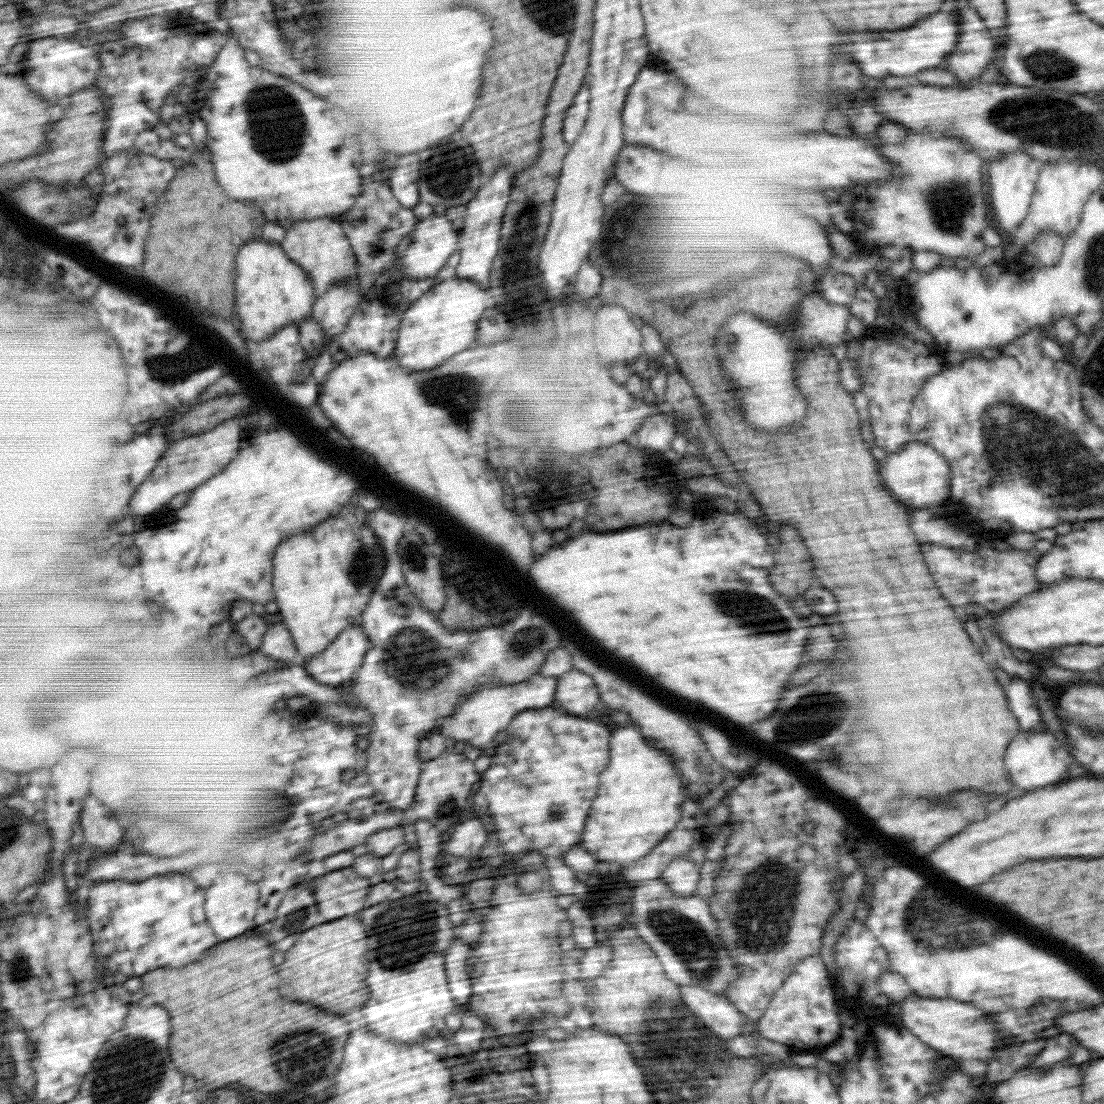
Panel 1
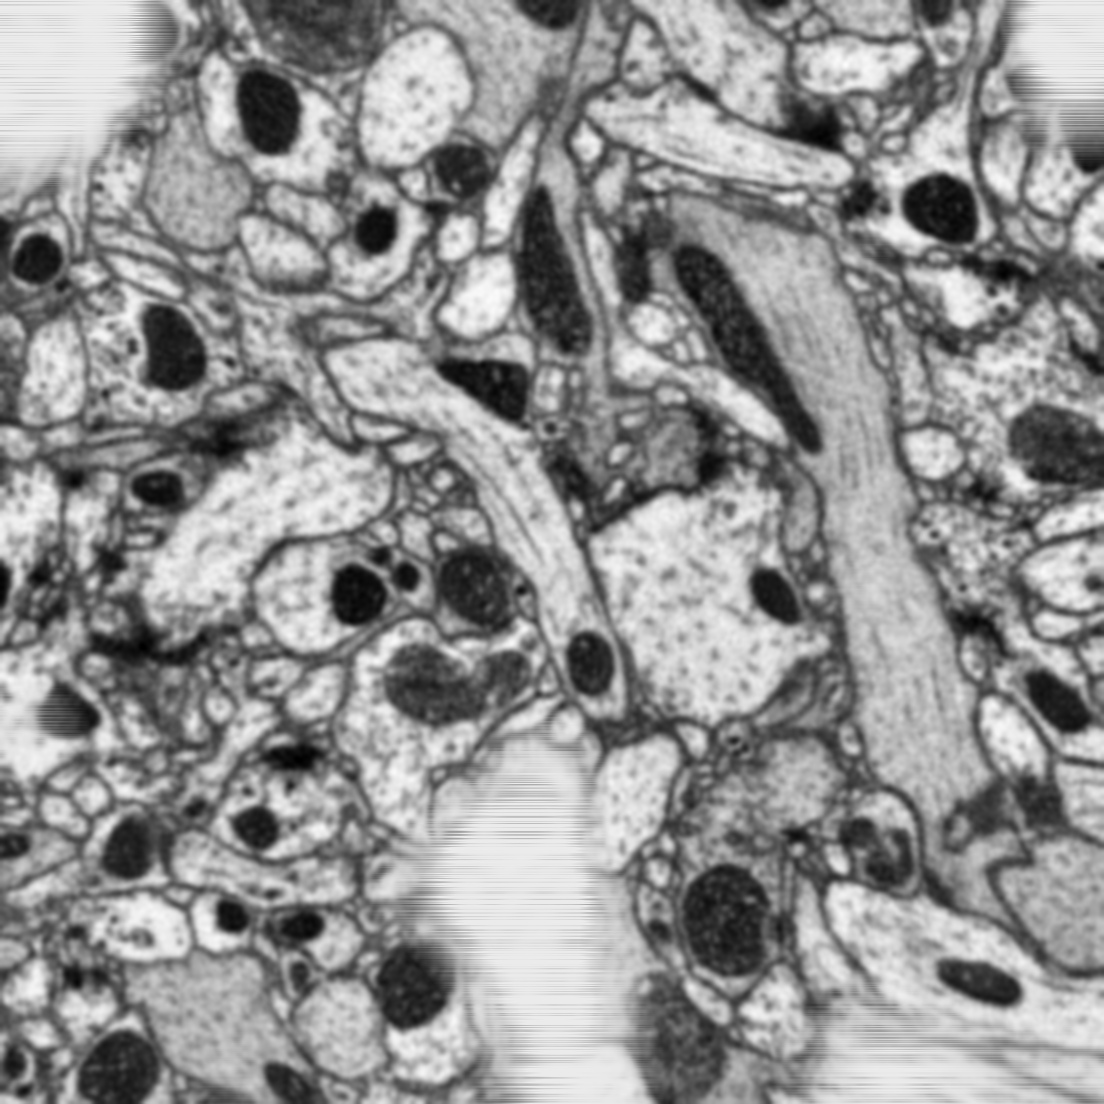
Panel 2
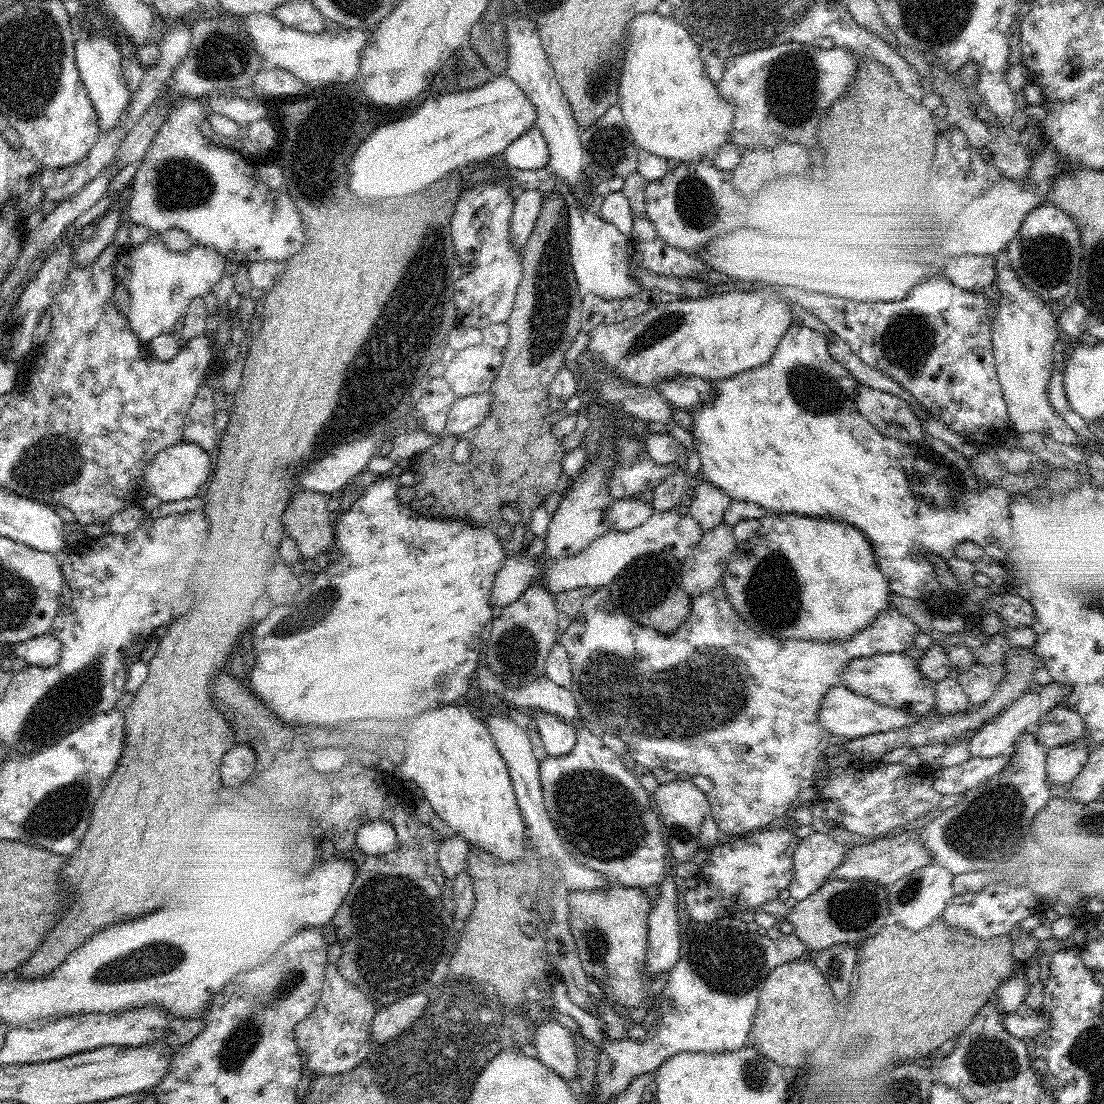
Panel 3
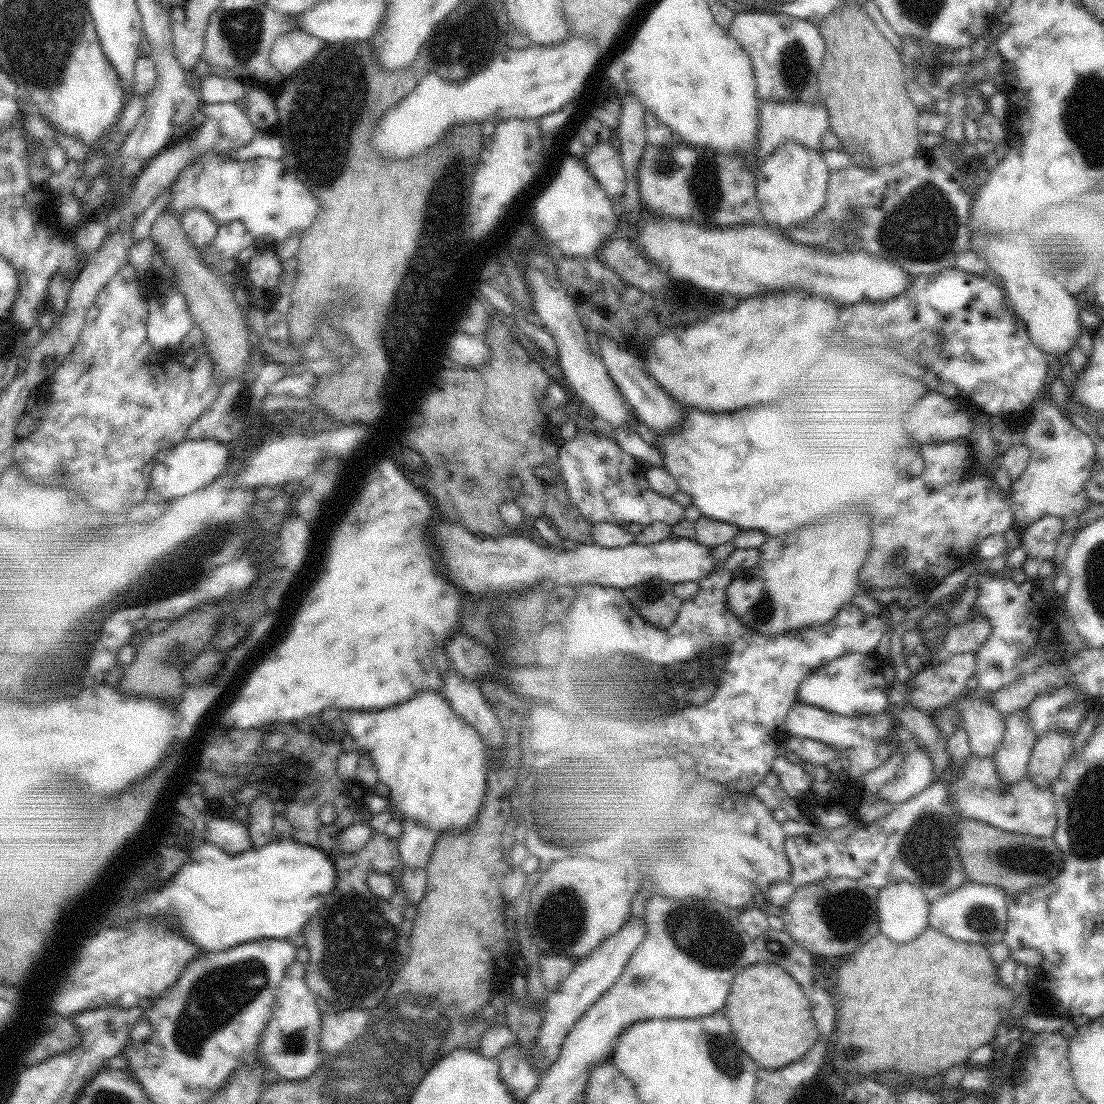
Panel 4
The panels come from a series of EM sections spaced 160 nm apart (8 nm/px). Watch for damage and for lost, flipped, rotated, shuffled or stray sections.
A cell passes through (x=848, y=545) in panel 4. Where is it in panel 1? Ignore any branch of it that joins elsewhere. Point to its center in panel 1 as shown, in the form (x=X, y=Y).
(x=324, y=580)

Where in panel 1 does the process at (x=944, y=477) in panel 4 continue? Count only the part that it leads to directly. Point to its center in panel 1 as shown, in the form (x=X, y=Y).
(x=220, y=545)

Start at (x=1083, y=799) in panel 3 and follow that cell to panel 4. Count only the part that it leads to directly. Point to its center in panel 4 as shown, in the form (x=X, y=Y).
(x=1052, y=753)

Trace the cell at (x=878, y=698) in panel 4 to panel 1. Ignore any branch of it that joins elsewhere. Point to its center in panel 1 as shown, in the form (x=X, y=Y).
(x=277, y=644)

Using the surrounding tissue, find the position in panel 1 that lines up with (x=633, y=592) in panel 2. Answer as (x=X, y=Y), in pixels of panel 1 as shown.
(x=613, y=618)

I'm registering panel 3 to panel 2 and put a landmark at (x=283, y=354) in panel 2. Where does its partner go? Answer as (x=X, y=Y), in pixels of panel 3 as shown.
(x=800, y=335)

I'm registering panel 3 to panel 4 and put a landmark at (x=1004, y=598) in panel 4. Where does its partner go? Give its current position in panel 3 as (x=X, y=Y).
(x=1044, y=596)

